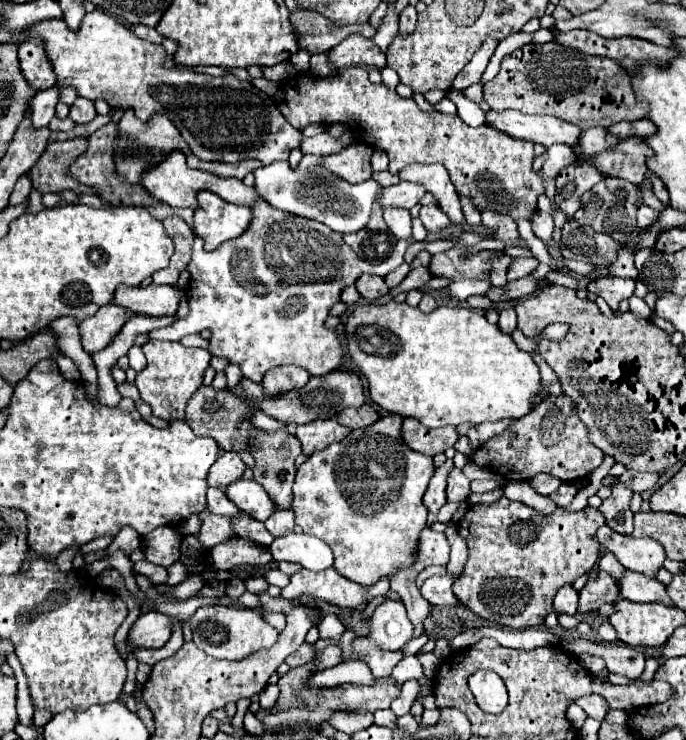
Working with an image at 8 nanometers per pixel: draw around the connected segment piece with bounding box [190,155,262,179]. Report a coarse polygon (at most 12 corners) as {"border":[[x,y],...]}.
{"border":[[190,155],[192,169],[204,169],[218,177],[244,179],[262,163],[204,163]]}

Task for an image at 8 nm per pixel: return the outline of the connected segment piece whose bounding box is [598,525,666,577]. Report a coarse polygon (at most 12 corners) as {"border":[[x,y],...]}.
{"border":[[608,525],[598,541],[626,569],[654,577],[666,559],[656,539],[620,535]]}

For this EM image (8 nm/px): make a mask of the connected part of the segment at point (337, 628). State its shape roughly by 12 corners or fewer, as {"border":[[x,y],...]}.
{"border":[[328,613],[318,623],[320,639],[338,643],[346,631],[338,615]]}

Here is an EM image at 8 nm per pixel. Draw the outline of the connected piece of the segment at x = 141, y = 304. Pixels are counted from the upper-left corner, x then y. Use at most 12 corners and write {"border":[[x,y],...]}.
{"border":[[170,285],[118,287],[114,303],[138,315],[172,315]]}

